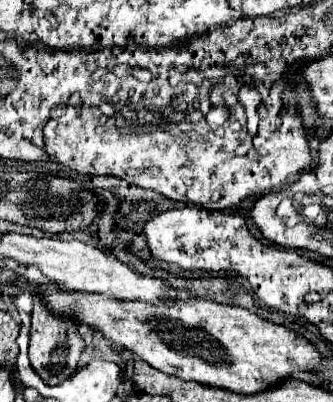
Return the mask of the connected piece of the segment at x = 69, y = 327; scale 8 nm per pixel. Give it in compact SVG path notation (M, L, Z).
M34 298L32 310L32 328L30 328L30 364L34 372L48 386L64 382L78 368L78 358L82 356L84 340L76 334L76 324L70 318L58 318L46 310L40 298Z

